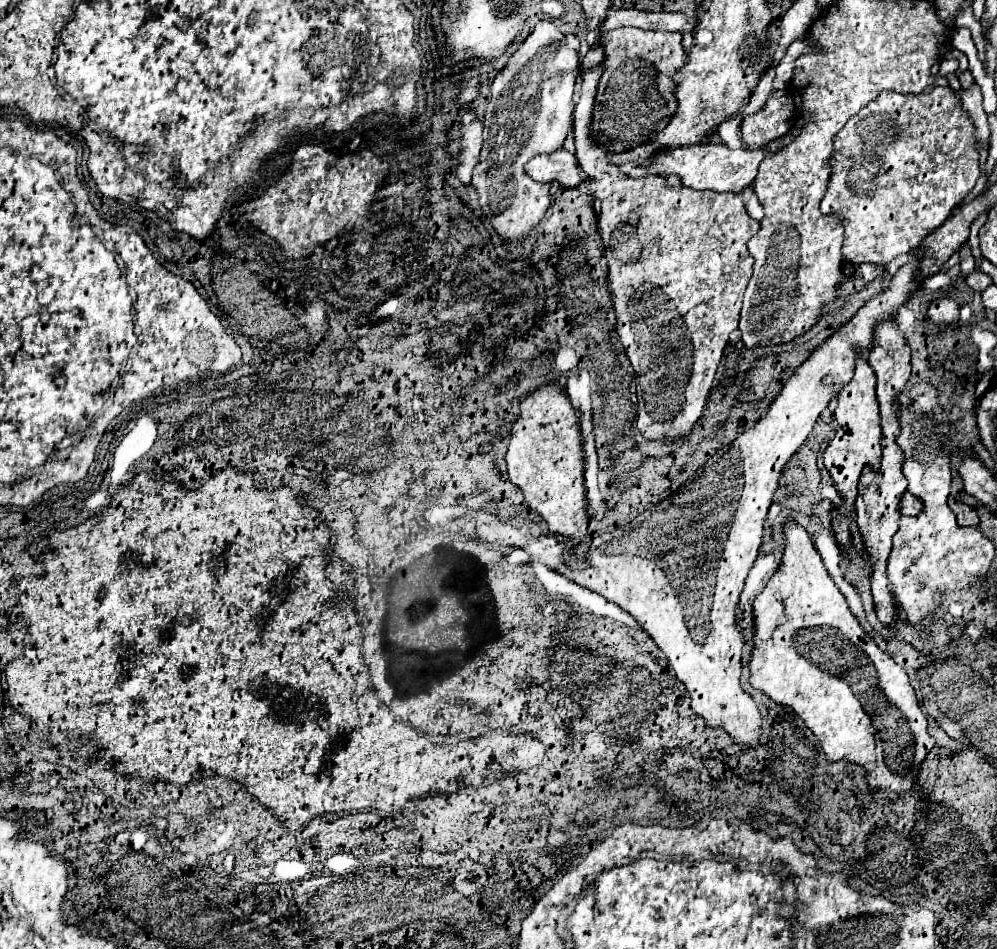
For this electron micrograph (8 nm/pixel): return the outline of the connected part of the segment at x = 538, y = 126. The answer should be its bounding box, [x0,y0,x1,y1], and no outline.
[473,20,579,244]

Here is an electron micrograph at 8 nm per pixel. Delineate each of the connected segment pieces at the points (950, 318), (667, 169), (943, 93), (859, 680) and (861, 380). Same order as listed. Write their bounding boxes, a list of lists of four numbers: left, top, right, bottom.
[[929,298,959,324],[641,134,791,194],[821,86,981,266],[749,524,935,804],[825,358,881,548]]

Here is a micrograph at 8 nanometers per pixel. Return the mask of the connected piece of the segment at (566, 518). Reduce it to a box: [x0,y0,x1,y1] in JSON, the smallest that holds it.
[507,382,587,546]

